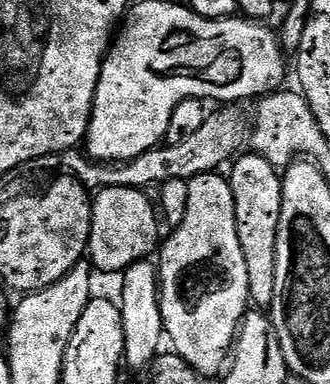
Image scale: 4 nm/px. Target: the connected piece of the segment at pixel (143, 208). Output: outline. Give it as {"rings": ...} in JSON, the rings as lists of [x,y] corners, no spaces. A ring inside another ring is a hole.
{"rings":[[[122,186],[108,187],[95,194],[86,255],[99,274],[122,273],[132,263],[149,258],[157,250],[160,219],[153,200],[151,203],[145,195],[141,188]]]}

